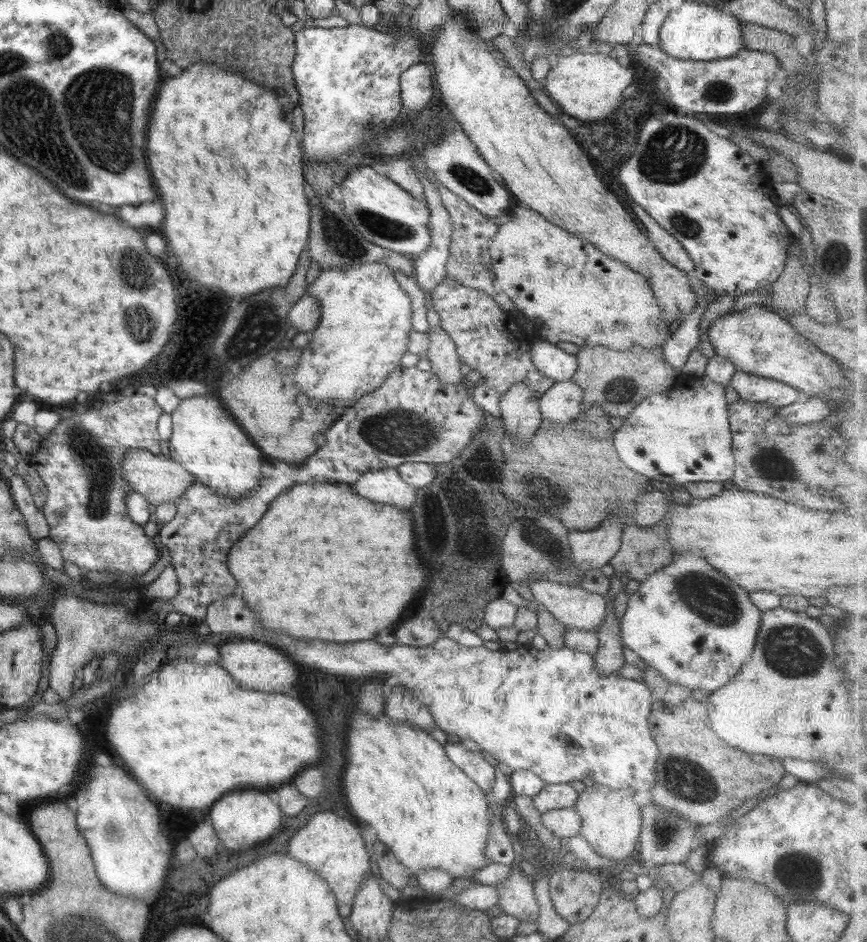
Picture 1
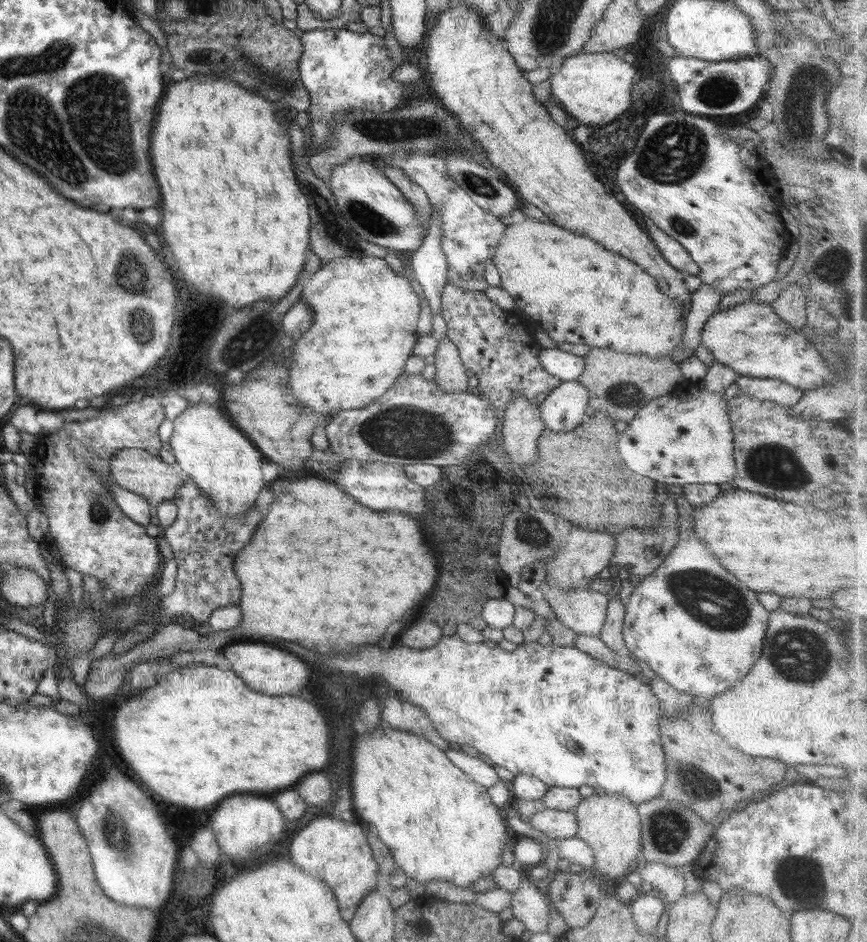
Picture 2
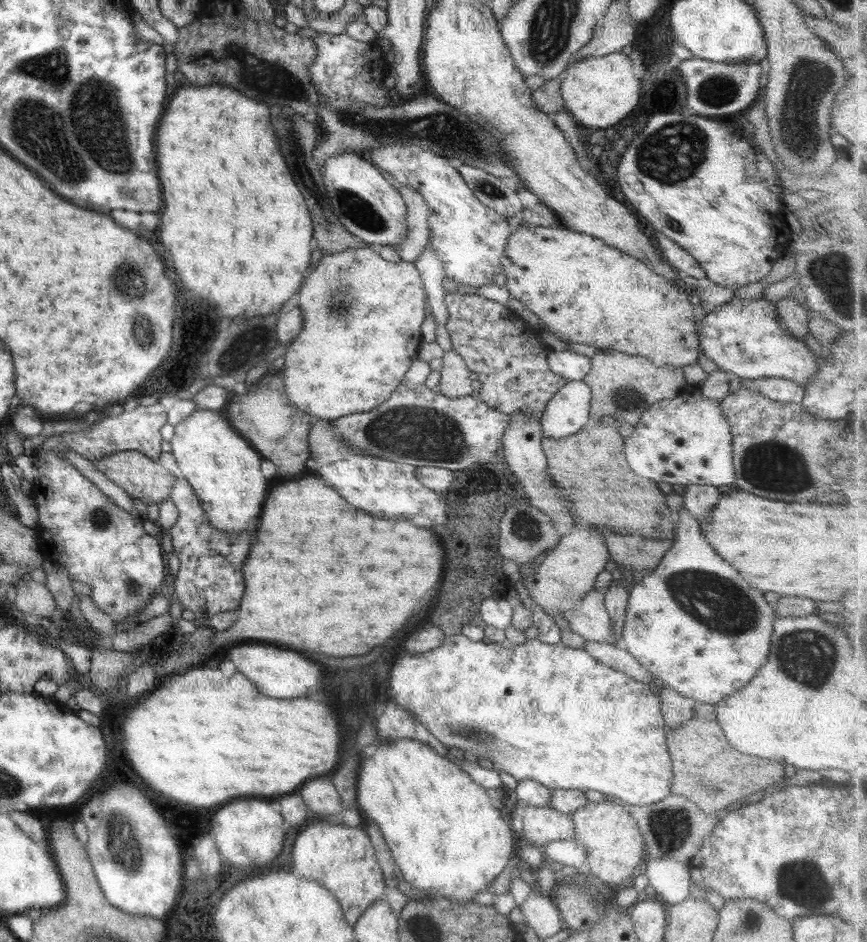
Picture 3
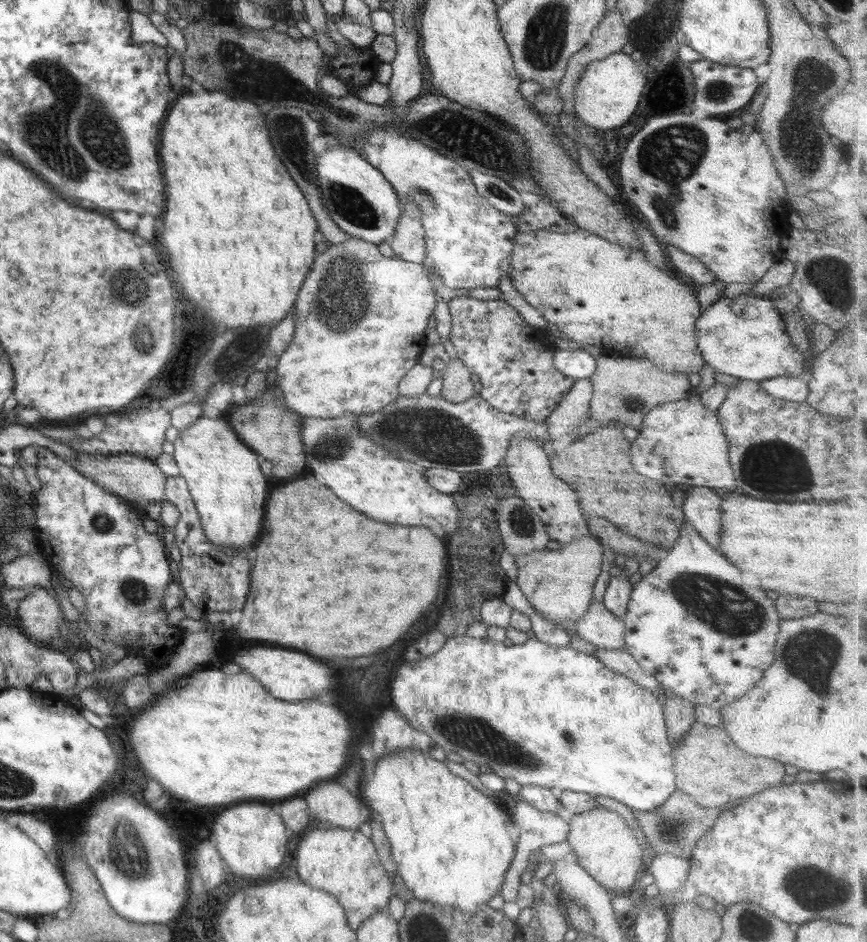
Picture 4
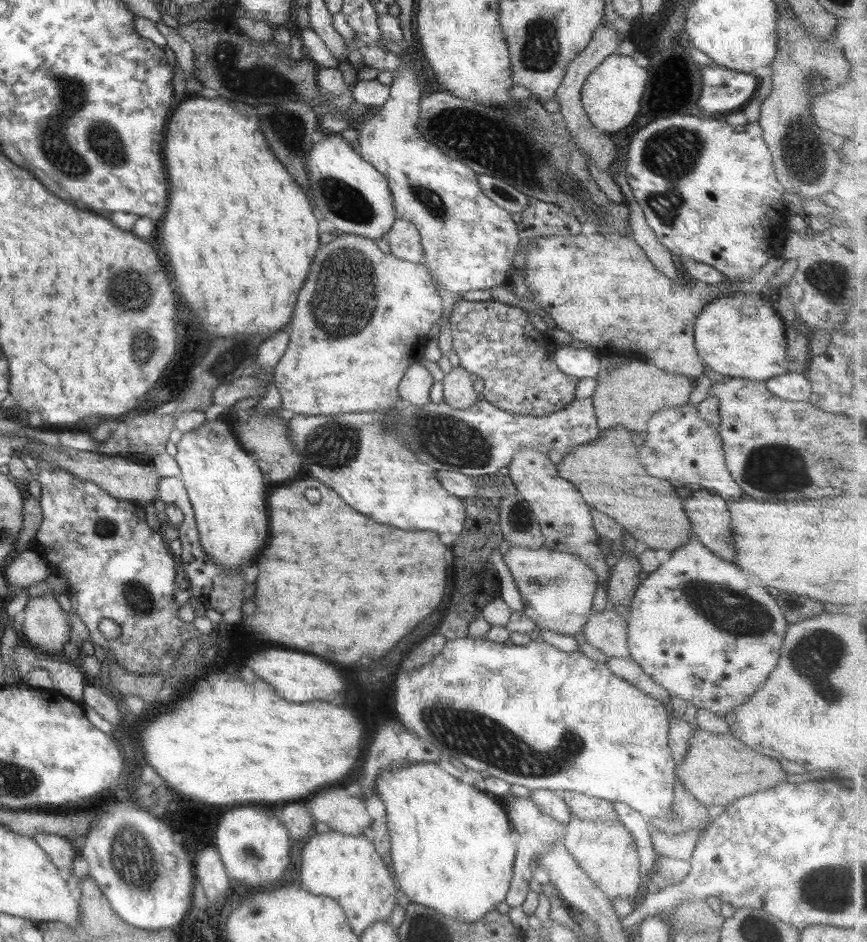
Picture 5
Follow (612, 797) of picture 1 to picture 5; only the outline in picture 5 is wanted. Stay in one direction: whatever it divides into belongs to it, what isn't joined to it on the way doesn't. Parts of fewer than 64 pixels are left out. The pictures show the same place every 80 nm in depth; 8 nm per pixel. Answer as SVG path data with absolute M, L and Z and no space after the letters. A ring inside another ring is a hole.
M572 815L570 824L565 827L562 844L575 858L578 866L610 900L627 899L639 902L640 859L631 833L622 824L580 820Z

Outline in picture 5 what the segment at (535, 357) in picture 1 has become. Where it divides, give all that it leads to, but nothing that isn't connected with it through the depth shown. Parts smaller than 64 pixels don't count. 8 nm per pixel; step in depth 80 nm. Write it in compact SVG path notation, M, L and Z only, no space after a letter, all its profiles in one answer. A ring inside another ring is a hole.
M568 345L558 346L553 359L562 372L578 379L594 379L602 368L601 360L595 355L595 351Z

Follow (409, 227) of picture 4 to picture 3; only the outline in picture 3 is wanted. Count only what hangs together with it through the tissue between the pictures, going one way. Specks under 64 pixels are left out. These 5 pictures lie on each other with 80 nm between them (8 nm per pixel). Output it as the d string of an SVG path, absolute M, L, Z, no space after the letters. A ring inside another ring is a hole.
M400 183L393 185L406 204L406 239L394 248L400 255L401 261L414 263L420 258L425 246L429 244L430 230L427 220L430 208L426 206L422 194L415 188Z

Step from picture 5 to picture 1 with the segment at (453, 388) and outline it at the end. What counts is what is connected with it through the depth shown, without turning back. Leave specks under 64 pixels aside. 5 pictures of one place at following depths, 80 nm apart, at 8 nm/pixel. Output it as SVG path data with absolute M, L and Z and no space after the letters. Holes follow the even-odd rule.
M430 326L428 332L425 332L425 334L428 335L428 339L430 339L430 346L427 348L426 358L431 362L431 371L446 384L462 383L462 376L464 374L462 374L462 371L459 369L462 362L459 354L456 352L455 343L451 340L450 336L439 326Z

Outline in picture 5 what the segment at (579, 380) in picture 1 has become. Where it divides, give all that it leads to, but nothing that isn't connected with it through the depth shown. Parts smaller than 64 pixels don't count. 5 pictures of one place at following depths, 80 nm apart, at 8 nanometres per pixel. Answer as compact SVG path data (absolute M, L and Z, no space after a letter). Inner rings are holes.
M626 359L608 370L602 369L595 378L597 385L591 396L597 425L602 431L617 426L644 434L648 419L664 407L677 407L690 401L695 385L690 377L660 370L645 359Z

